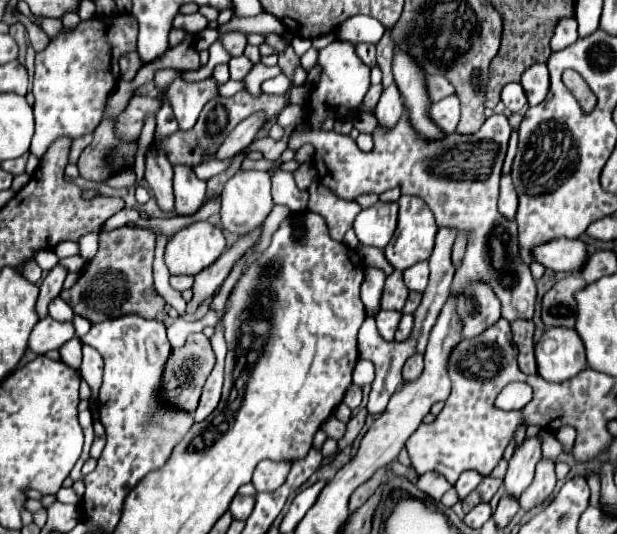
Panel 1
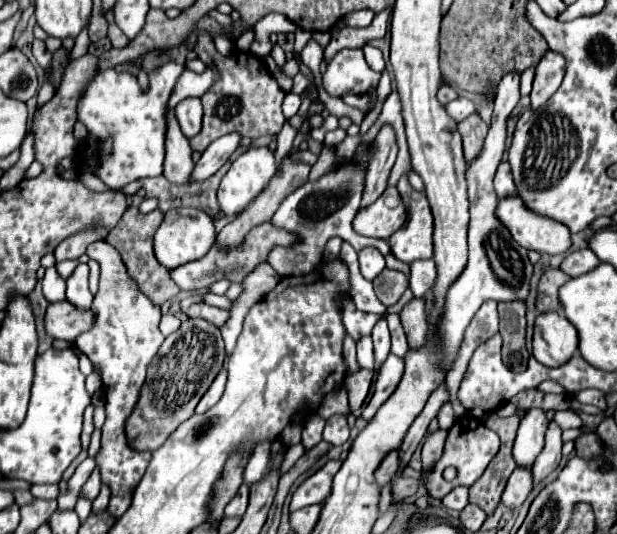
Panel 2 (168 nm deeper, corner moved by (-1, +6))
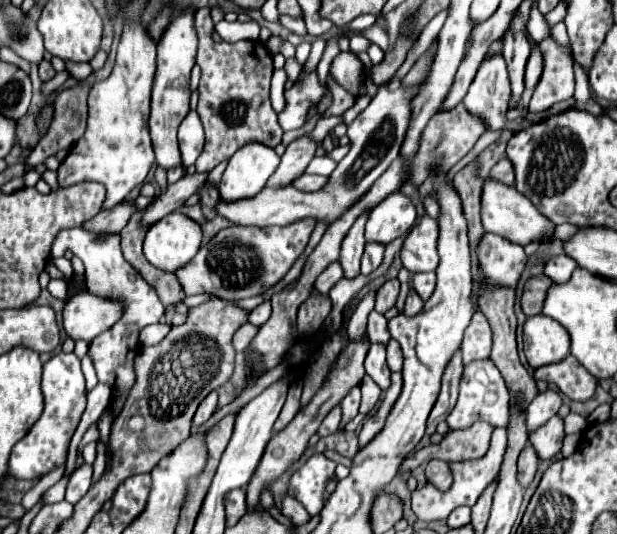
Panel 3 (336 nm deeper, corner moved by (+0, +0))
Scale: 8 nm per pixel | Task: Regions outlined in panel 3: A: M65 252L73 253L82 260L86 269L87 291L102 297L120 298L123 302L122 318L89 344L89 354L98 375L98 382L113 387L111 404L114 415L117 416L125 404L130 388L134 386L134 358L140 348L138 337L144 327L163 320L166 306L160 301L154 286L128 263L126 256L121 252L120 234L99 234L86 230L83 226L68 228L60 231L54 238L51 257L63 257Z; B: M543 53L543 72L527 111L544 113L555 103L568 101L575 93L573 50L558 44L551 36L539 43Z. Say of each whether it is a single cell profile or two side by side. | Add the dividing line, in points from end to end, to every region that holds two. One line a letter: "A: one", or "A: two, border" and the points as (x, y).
A: one
B: one

